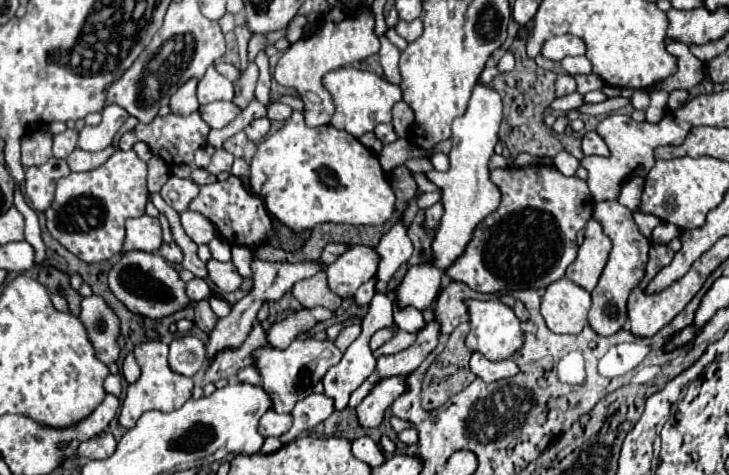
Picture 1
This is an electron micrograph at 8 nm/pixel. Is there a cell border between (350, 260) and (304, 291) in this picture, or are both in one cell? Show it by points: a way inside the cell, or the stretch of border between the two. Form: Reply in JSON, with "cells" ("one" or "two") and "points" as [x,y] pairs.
{"cells":"two","points":[[325,269],[328,279],[328,286],[330,287],[330,290],[338,294],[338,296],[340,296],[340,298],[343,298],[345,301]]}

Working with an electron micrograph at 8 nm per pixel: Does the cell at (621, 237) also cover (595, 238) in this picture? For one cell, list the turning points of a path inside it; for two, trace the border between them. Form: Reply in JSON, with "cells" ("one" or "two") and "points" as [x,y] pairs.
{"cells":"two","points":[[591,292],[599,282],[612,249],[610,237],[606,236],[600,222],[593,217]]}

